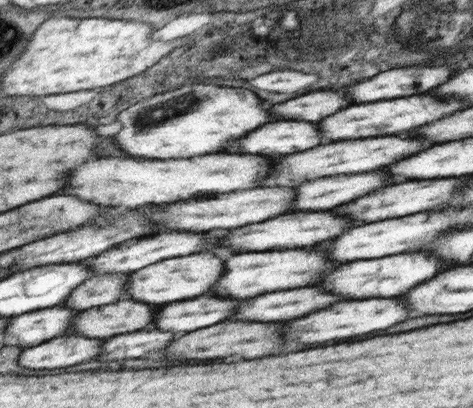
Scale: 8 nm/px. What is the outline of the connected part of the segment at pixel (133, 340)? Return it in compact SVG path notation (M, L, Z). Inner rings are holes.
M138 331L138 333L128 333L128 335L120 335L120 337L112 337L104 343L104 351L100 355L102 361L122 361L122 359L142 359L148 353L158 353L162 351L172 339L176 339L178 335L172 335L168 331Z

